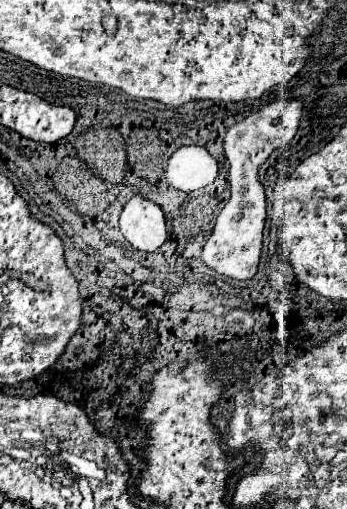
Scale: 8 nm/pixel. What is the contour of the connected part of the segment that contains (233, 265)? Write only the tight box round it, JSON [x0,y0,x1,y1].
[201,100,303,280]

